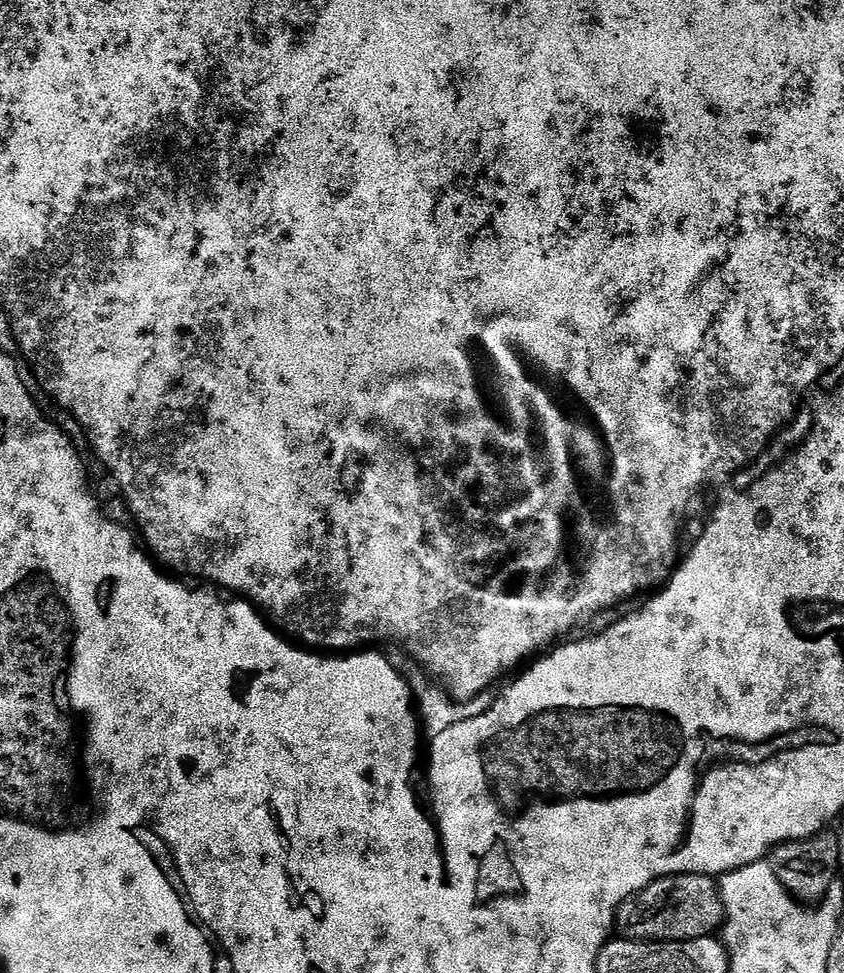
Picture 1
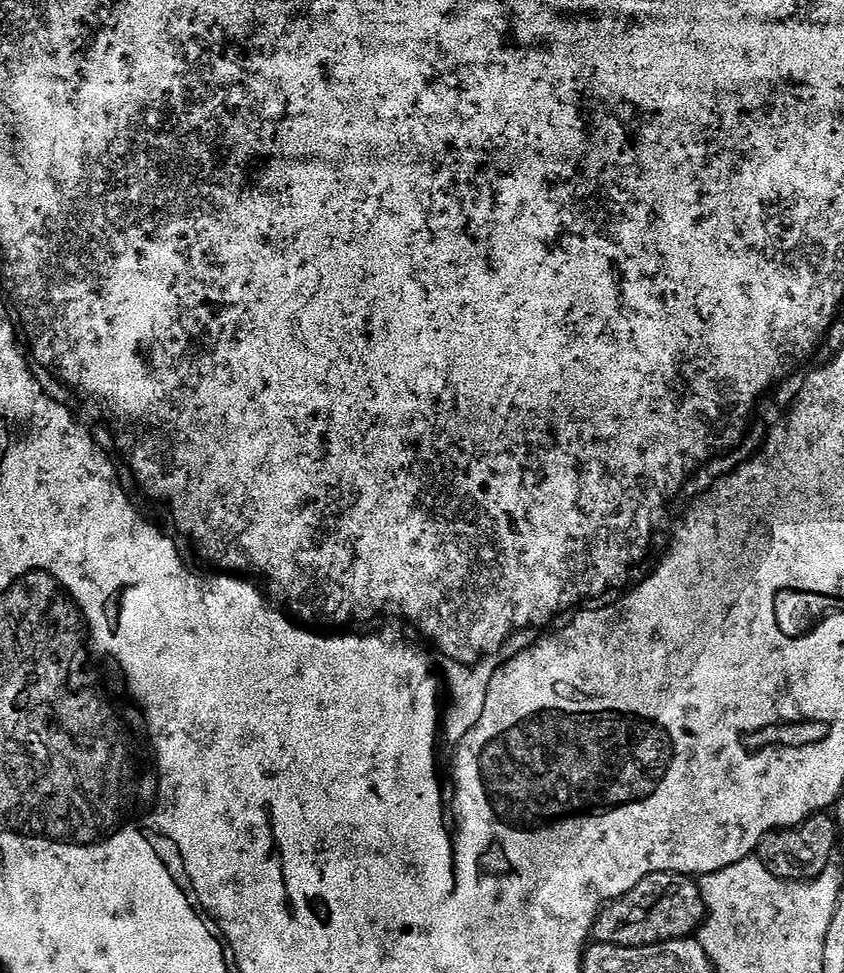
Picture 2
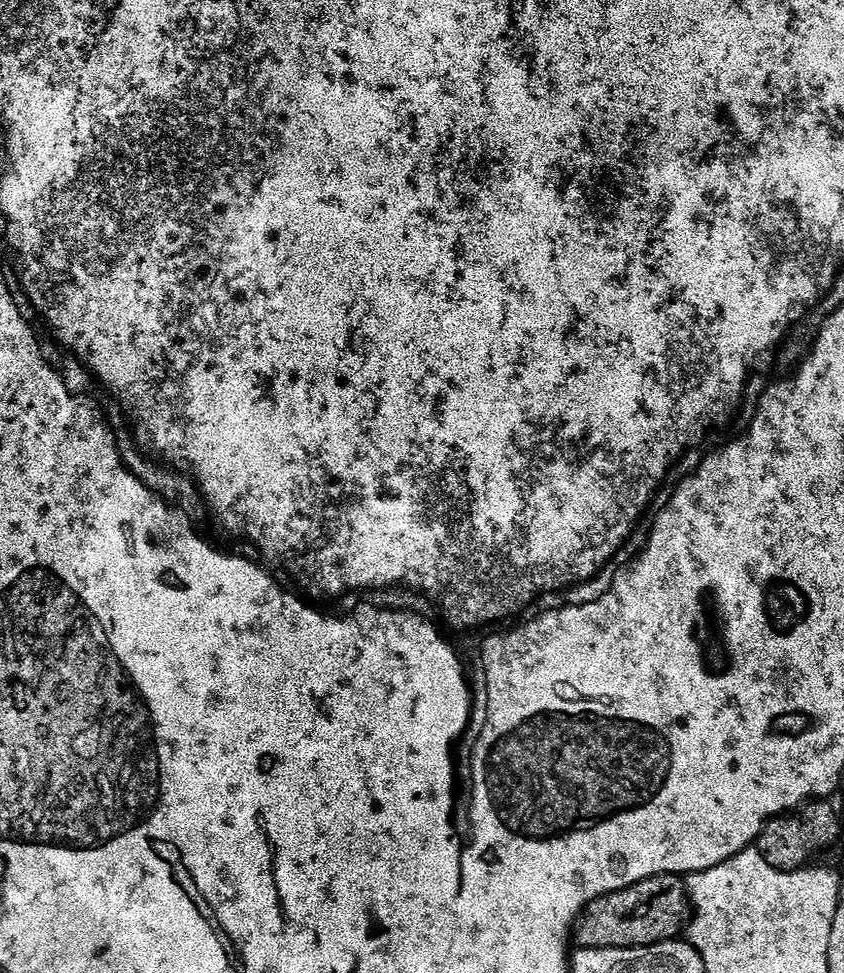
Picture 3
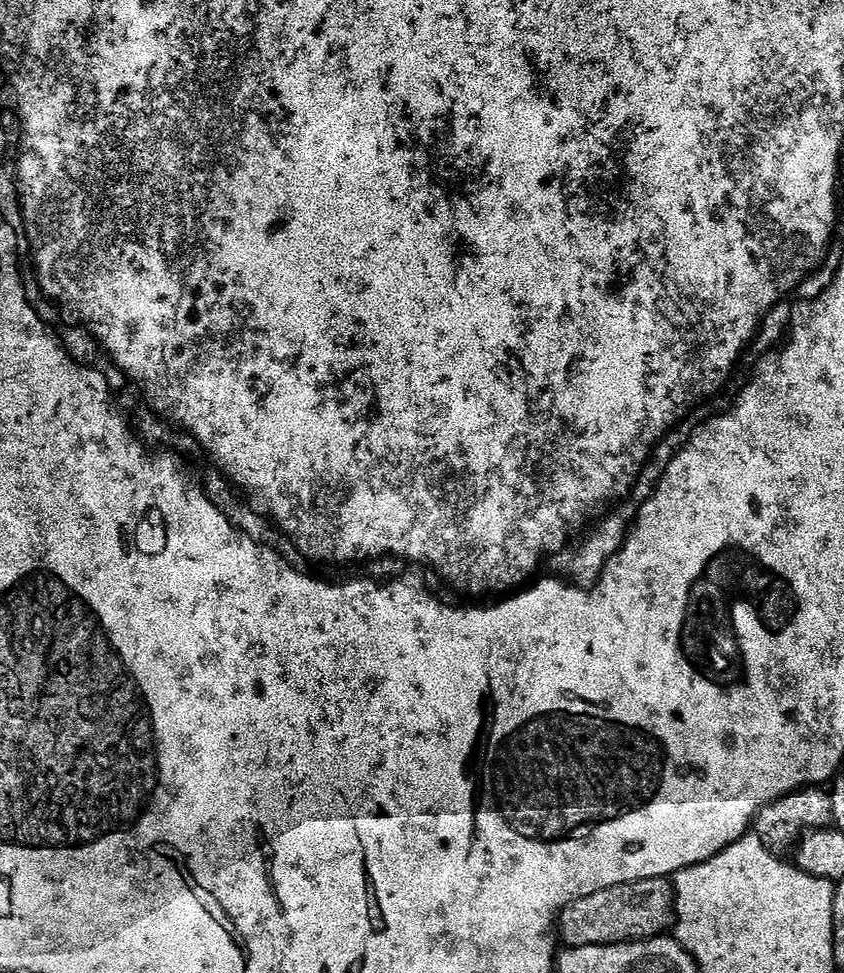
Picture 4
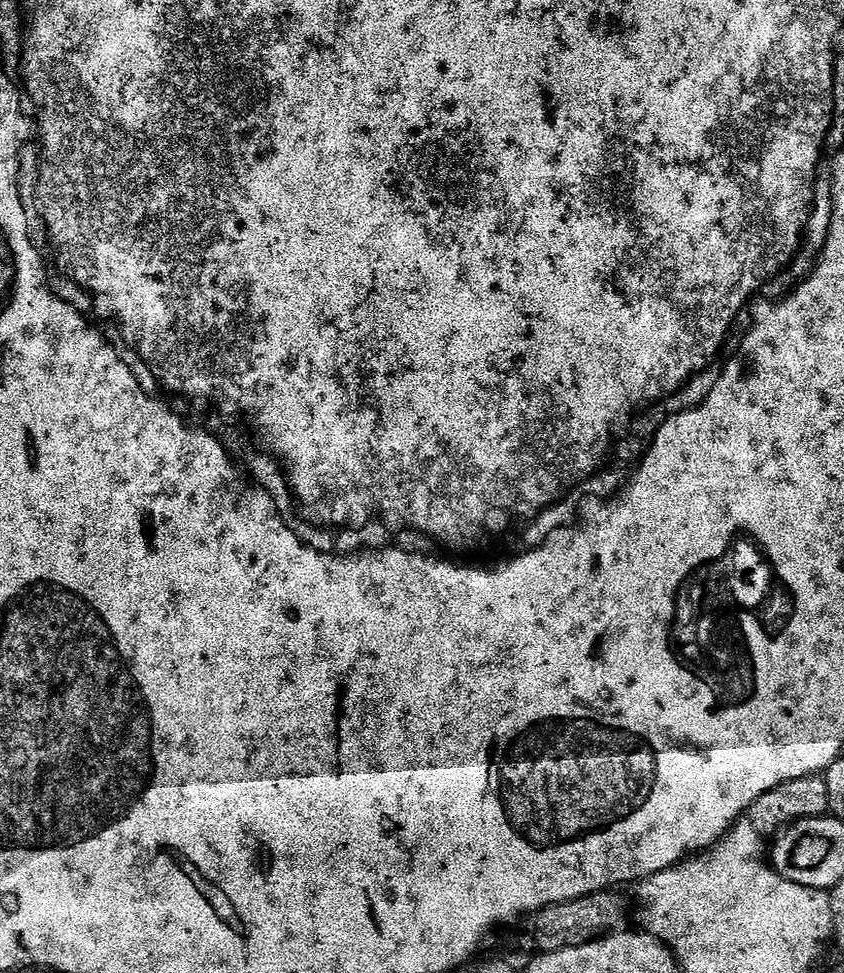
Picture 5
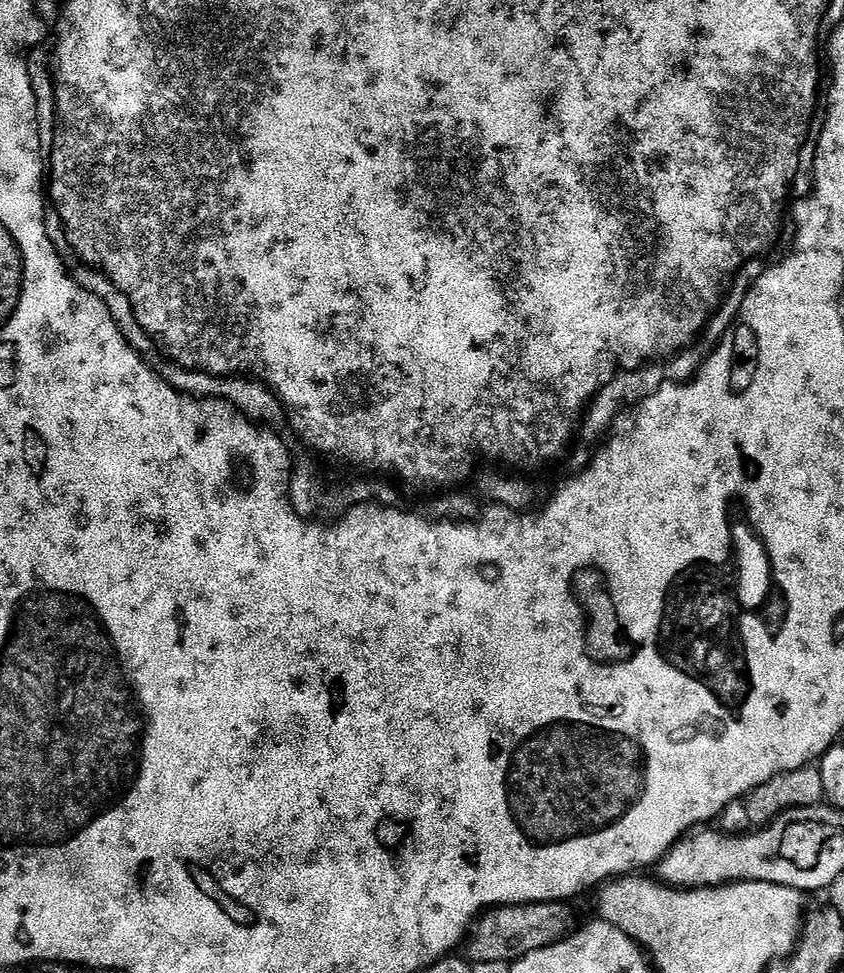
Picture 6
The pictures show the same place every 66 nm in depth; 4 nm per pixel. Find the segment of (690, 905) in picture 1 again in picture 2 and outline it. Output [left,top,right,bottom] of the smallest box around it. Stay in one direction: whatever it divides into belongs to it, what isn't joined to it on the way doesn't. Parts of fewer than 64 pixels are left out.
[592,872,705,948]

